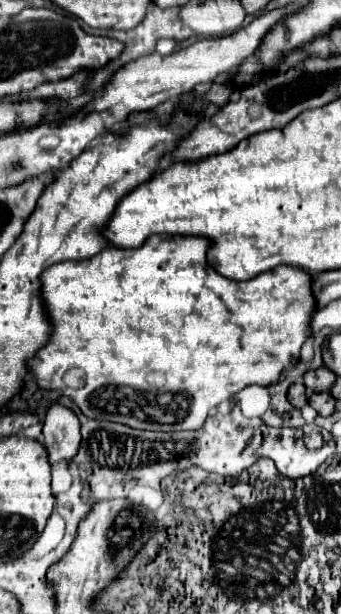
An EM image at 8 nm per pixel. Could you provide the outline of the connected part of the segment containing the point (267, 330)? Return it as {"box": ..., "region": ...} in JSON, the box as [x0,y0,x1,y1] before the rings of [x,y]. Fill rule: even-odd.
{"box":[26,235,314,431],"region":[[[154,235],[148,237],[146,243],[138,249],[116,249],[104,247],[100,253],[80,261],[62,261],[48,267],[40,277],[40,297],[52,323],[52,335],[48,343],[36,351],[34,357],[26,361],[30,375],[34,377],[36,385],[44,391],[58,391],[64,397],[70,397],[80,411],[96,421],[112,421],[122,423],[132,429],[144,431],[184,431],[184,429],[198,429],[204,425],[208,413],[220,405],[222,401],[230,399],[236,391],[244,389],[246,385],[272,385],[280,381],[282,369],[288,367],[290,355],[300,355],[302,343],[308,339],[308,323],[314,313],[314,295],[310,293],[310,275],[298,273],[298,269],[286,269],[286,265],[266,271],[252,279],[238,281],[226,279],[220,273],[214,273],[210,265],[206,265],[206,241],[196,236]],[[148,375],[158,375],[152,385],[148,383]]]}

